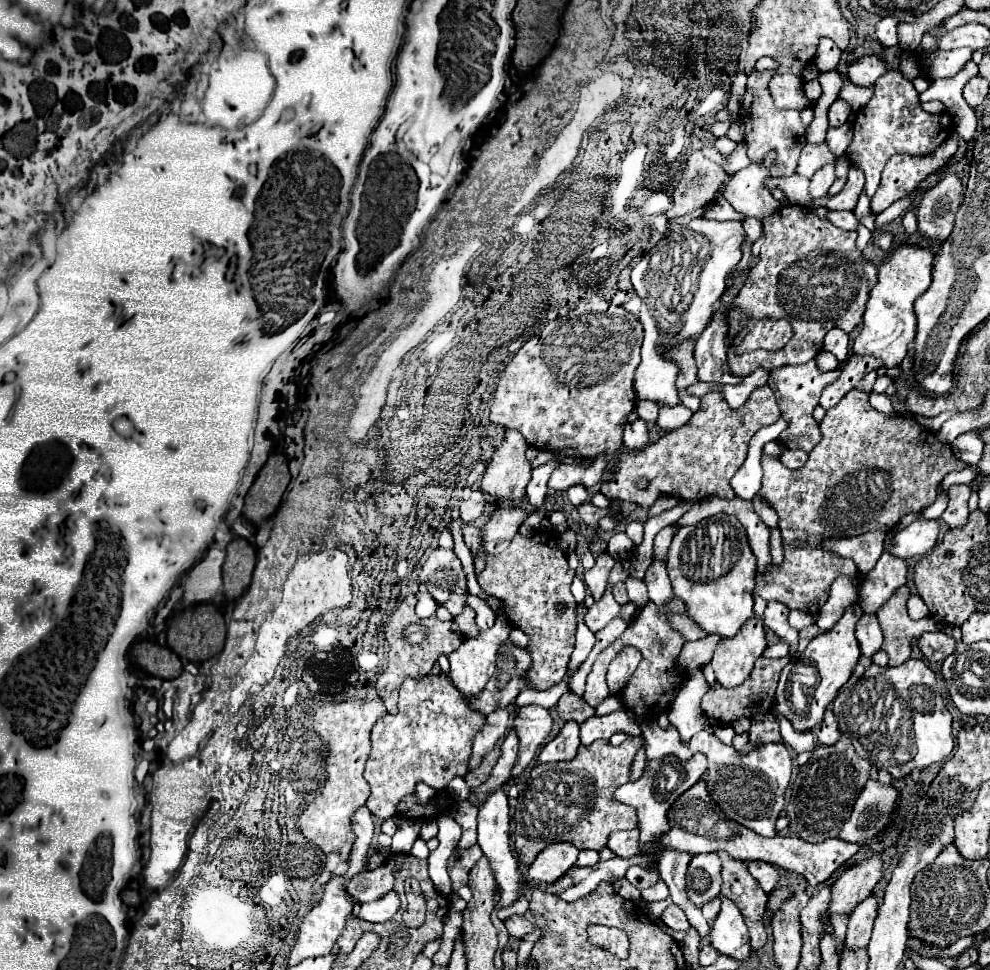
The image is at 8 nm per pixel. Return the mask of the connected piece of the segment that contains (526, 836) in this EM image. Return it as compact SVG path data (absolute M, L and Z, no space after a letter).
M627 737L619 747L613 747L609 741L595 741L591 747L579 747L579 753L571 761L557 761L557 763L543 763L535 765L531 769L529 781L523 785L519 797L517 797L517 809L513 815L515 821L515 849L521 863L531 865L539 851L553 843L573 843L577 849L595 849L601 851L607 847L607 839L615 831L631 831L637 827L635 819L635 807L627 807L625 803L619 803L615 799L617 787L629 781L631 777L631 765L635 761L637 751L641 749L643 739L641 737Z

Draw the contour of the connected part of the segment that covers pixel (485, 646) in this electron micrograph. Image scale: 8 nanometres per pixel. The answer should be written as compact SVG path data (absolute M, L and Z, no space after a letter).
M499 613L495 625L489 631L465 639L459 649L449 653L449 677L465 697L479 695L479 691L483 691L483 687L491 679L495 671L497 649L501 645L501 639L509 637L507 633L509 627L505 623L505 617Z

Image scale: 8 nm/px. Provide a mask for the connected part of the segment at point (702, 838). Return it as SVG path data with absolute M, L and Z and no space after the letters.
M699 779L699 783L695 783L695 787L691 787L691 791L685 791L675 801L675 807L671 807L671 811L667 813L667 819L671 819L671 831L667 831L667 835L663 835L663 839L659 839L659 843L663 843L663 851L675 849L675 851L687 851L689 855L727 851L733 859L739 859L739 861L765 861L765 863L801 873L801 875L805 875L805 879L809 881L811 887L829 879L835 869L839 869L845 861L849 861L859 851L857 843L847 843L839 837L827 839L817 845L807 843L801 837L781 837L781 835L773 837L773 839L761 837L761 835L753 833L751 829L747 829L723 815L719 805L711 799L711 795L707 791L705 779Z

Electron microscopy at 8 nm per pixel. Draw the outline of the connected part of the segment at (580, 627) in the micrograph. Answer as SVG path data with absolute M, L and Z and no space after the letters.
M581 603L577 607L577 647L568 664L569 676L572 676L583 665L583 661L587 659L587 655L591 653L591 649L595 645L595 635L585 625L585 613L587 613L587 607L585 607L585 603Z

